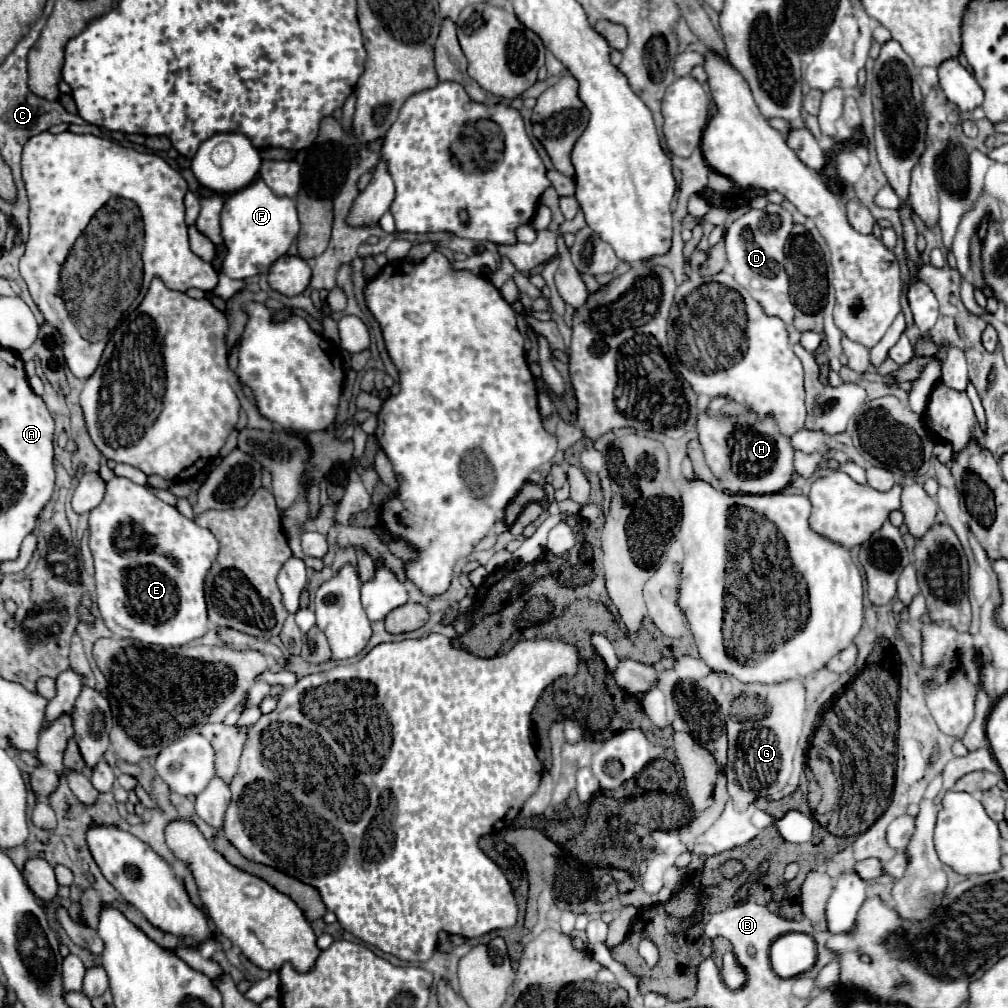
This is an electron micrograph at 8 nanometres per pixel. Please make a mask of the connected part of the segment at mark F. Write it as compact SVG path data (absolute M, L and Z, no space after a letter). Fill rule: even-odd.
M258 177L254 179L254 183L232 193L224 201L220 229L226 247L222 261L224 275L228 275L230 279L248 279L260 273L268 273L270 265L286 255L288 247L298 235L300 223L296 215L296 199L274 195L272 189Z

